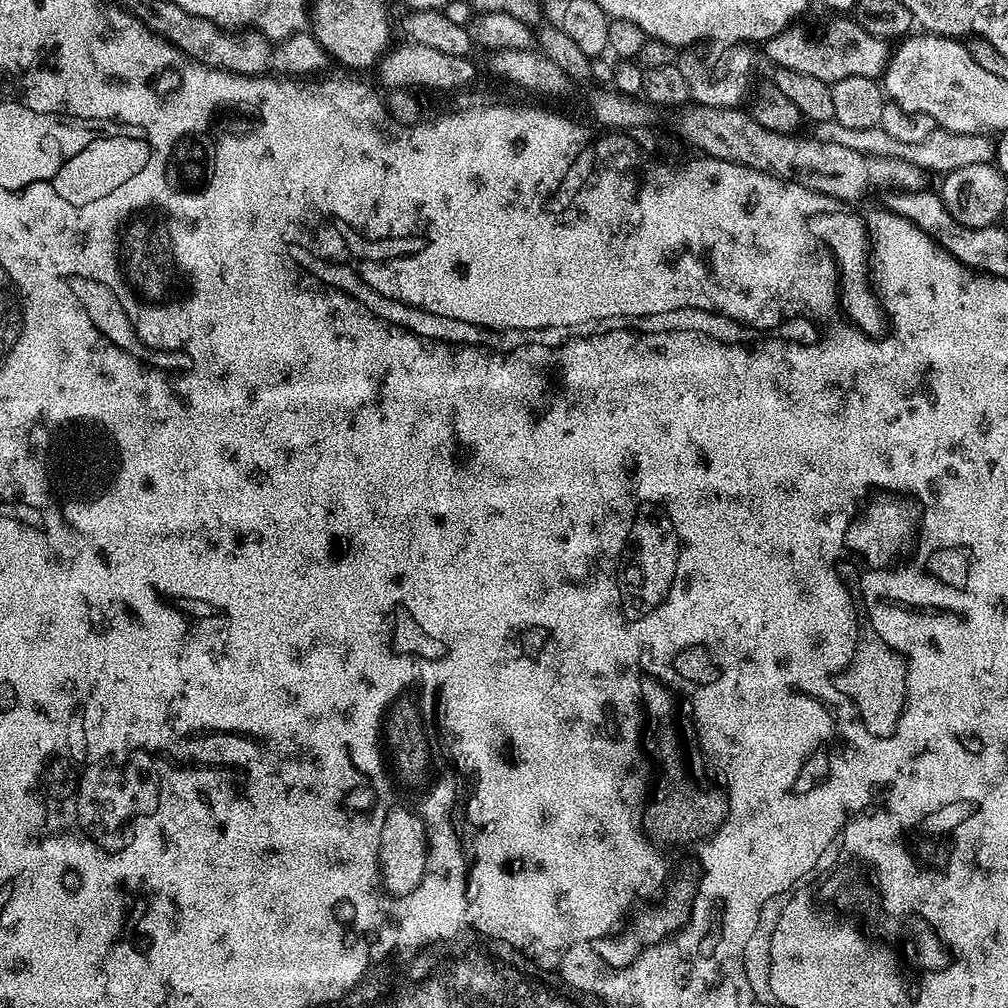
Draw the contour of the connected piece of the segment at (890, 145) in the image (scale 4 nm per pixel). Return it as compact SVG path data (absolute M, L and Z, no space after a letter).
M879 126L869 128L851 128L852 142L847 147L860 153L870 153L876 157L902 158L903 161L918 165L926 172L930 170L947 174L962 166L989 164L995 159L995 143L987 135L958 135L956 132L946 131L941 127L911 140L900 140L890 137Z

